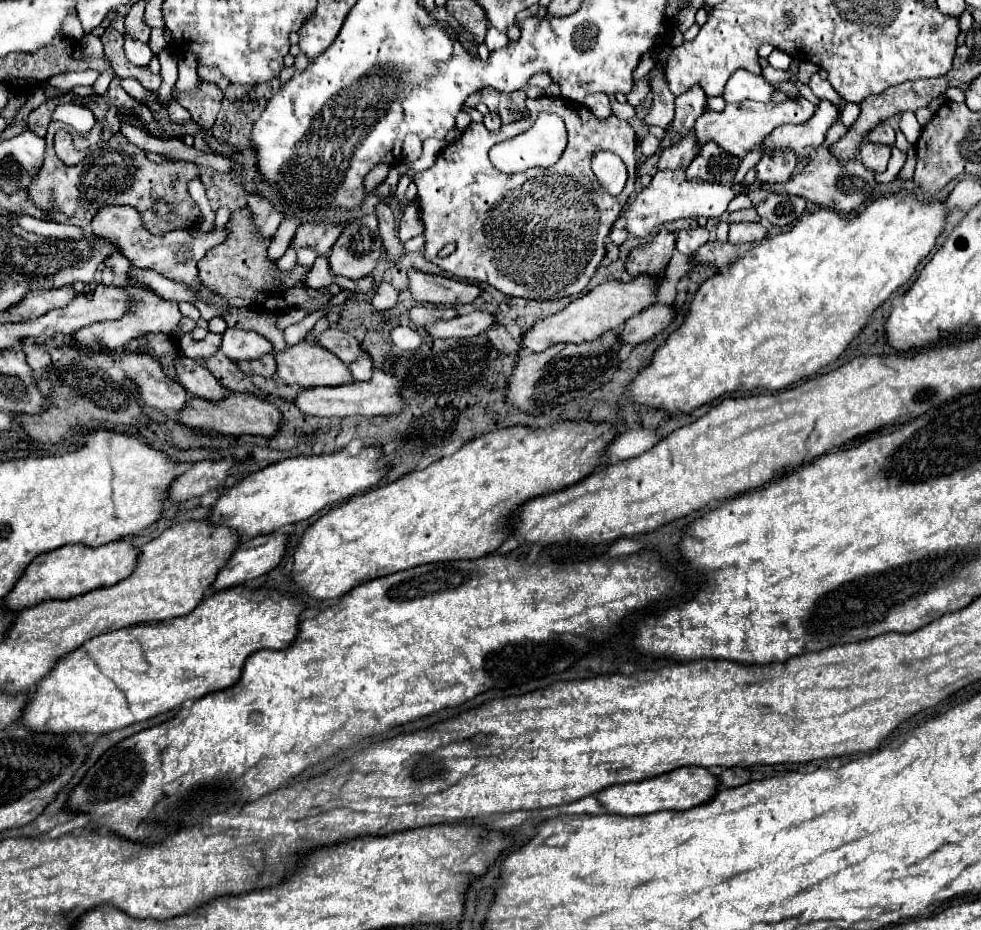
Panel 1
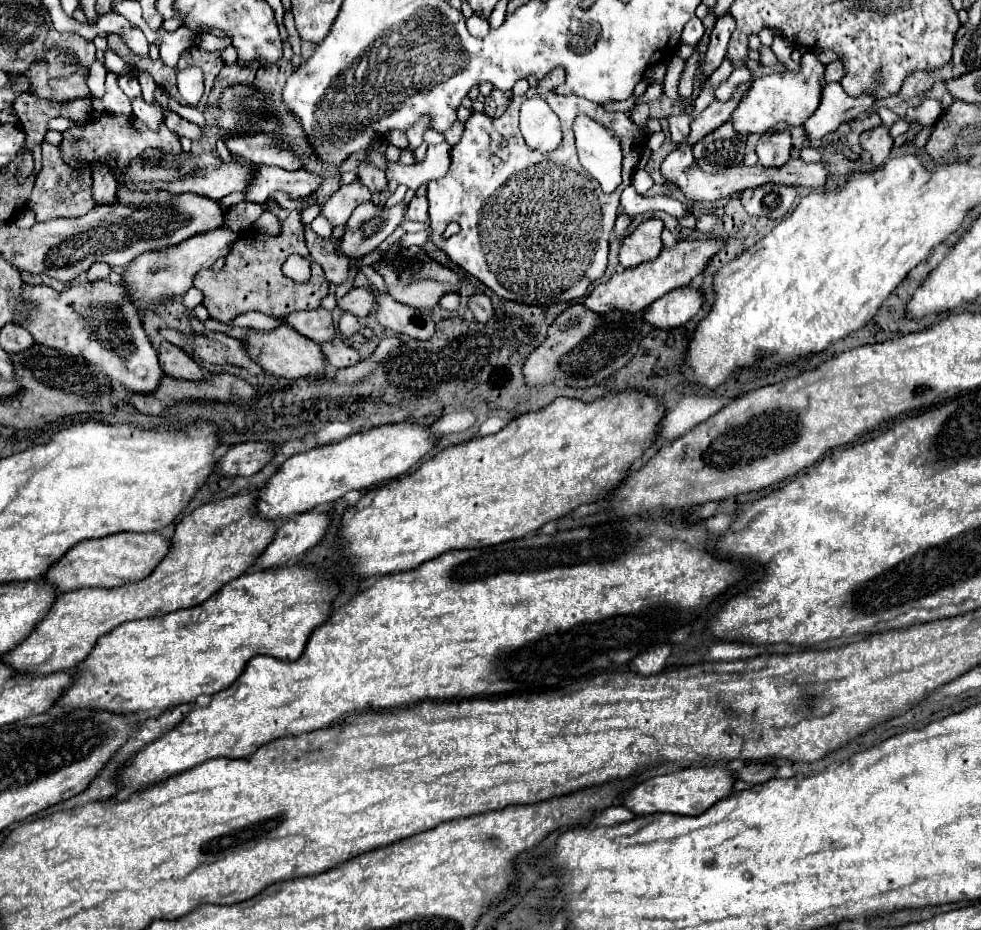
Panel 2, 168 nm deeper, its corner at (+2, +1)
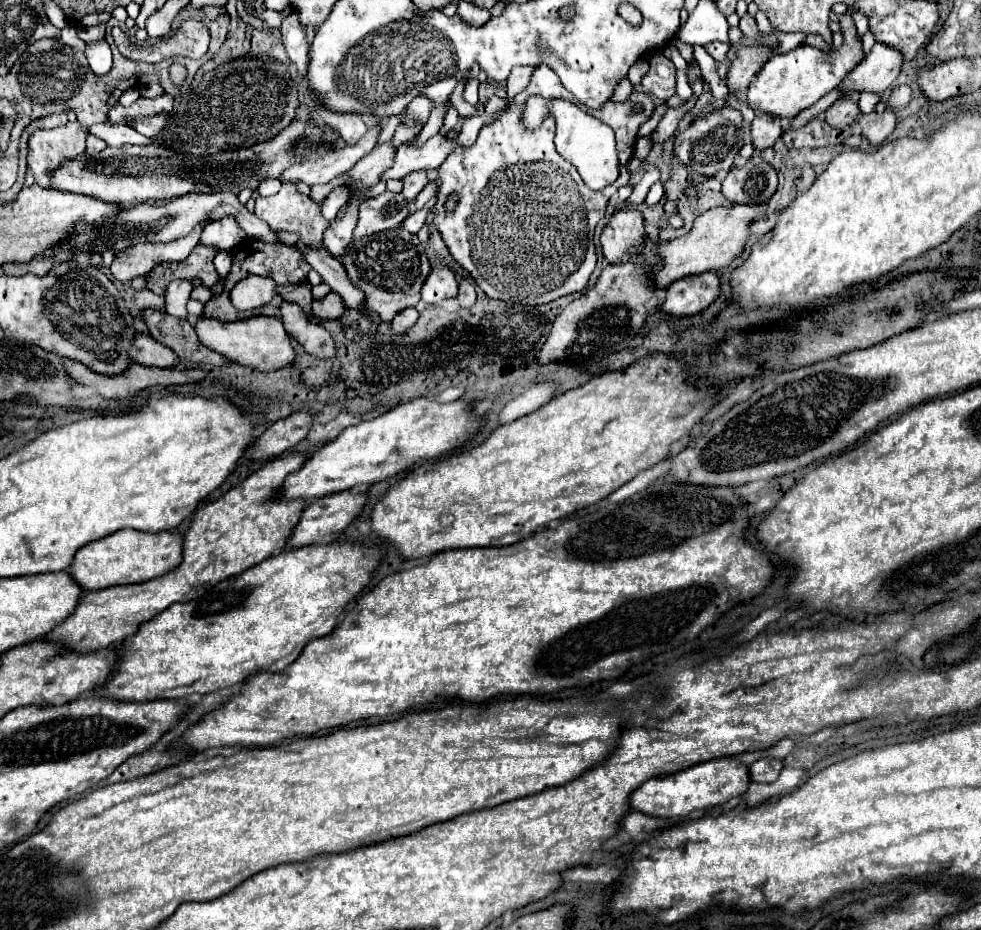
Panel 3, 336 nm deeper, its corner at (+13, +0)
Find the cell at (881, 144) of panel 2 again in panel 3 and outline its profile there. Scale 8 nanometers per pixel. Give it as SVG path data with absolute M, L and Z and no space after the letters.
M886 109L882 115L878 115L878 113L860 115L858 117L858 125L862 129L862 137L868 139L870 145L878 147L894 131L894 127L896 127L896 115L894 115L892 109Z

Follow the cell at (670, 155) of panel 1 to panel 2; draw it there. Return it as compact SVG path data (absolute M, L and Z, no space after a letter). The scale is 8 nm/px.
M739 86L739 90L735 90L733 98L727 102L719 102L713 100L699 116L693 118L691 122L691 134L689 134L689 144L697 144L705 134L709 134L711 130L717 130L717 126L721 126L723 122L727 122L739 102L739 98L743 98L743 94L749 90L749 86Z

